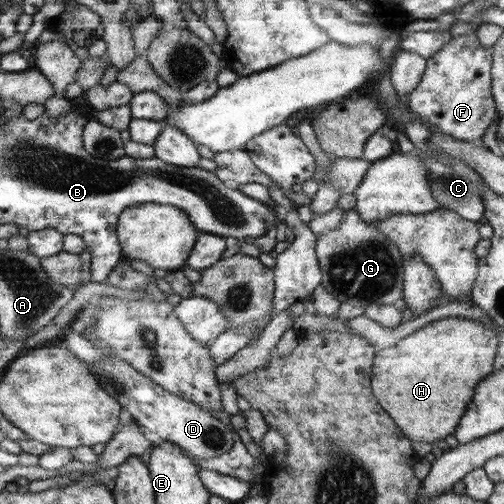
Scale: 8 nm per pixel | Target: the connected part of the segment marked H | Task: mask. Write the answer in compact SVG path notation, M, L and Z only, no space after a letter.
M454 317L428 323L399 340L394 346L376 349L377 356L373 360L371 372L374 398L411 443L436 444L447 436L454 435L461 424L462 416L473 402L478 384L493 374L492 364L499 344L499 332L482 321Z

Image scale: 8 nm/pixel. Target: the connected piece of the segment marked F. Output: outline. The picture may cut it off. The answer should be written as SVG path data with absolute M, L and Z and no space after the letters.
M475 31L453 36L427 59L420 82L409 92L409 106L442 132L463 141L482 139L496 122L497 105L492 91L492 48L484 48Z

